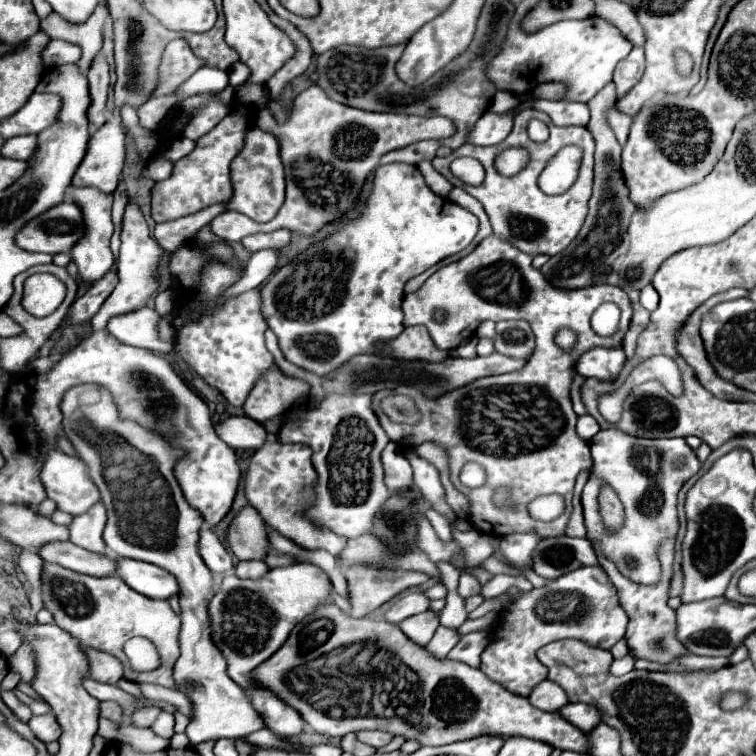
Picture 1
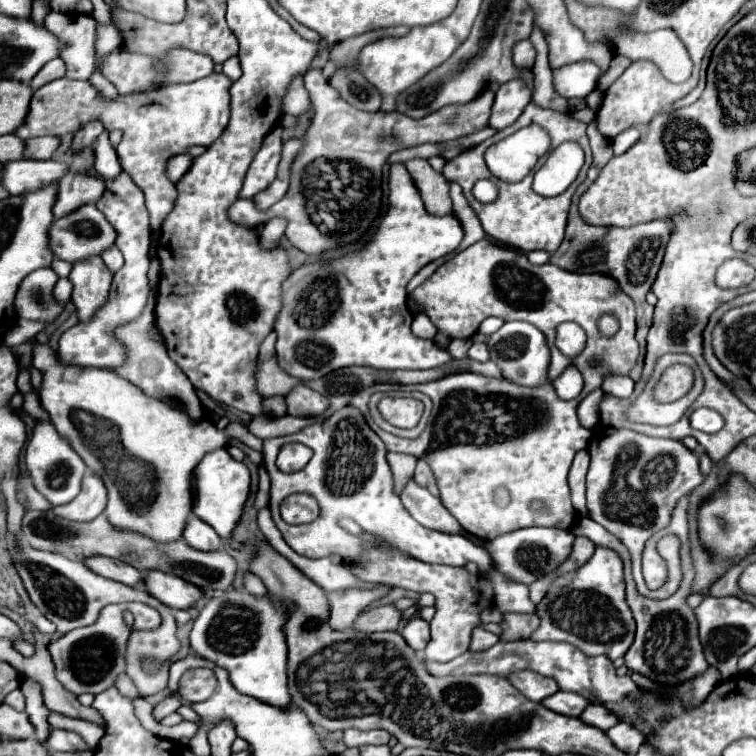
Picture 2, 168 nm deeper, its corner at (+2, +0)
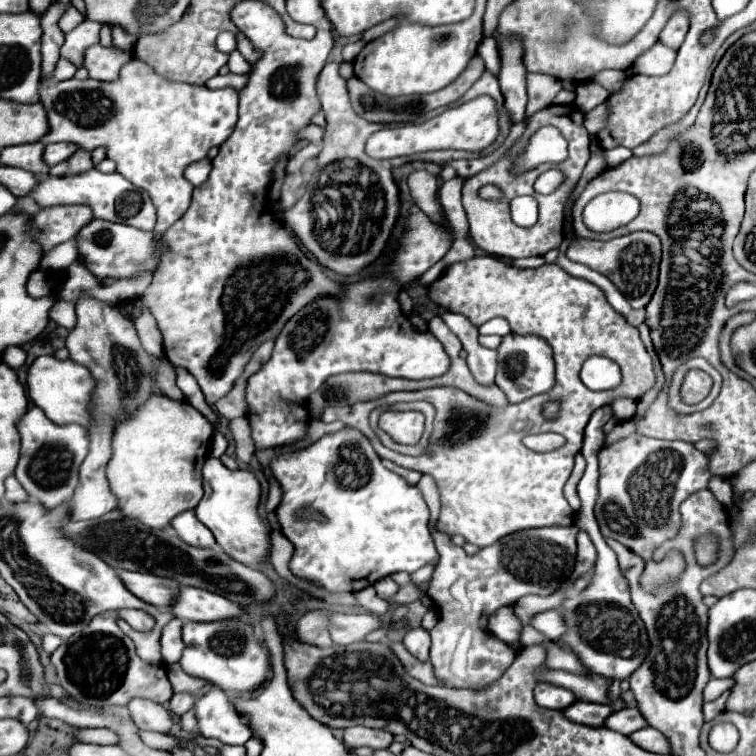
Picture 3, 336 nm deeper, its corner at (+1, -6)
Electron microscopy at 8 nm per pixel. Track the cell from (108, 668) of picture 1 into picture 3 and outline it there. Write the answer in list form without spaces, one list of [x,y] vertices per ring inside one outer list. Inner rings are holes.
[[[133,699],[127,705],[127,709],[139,729],[147,729],[155,733],[169,733],[173,727],[173,715],[163,705],[151,703],[147,699]]]

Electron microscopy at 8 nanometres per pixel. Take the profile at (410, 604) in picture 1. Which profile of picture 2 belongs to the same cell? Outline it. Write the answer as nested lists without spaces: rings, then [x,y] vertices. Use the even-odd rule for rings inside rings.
[[[378,605],[372,609],[366,609],[352,629],[358,629],[362,633],[374,633],[374,631],[394,631],[398,629],[402,621],[402,611],[394,605]]]

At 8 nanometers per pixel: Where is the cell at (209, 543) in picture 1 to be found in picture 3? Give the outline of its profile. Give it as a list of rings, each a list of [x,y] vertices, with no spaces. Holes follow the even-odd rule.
[[[183,511],[171,521],[171,527],[175,527],[177,535],[195,547],[213,547],[215,539],[213,533],[195,517],[195,511]]]

